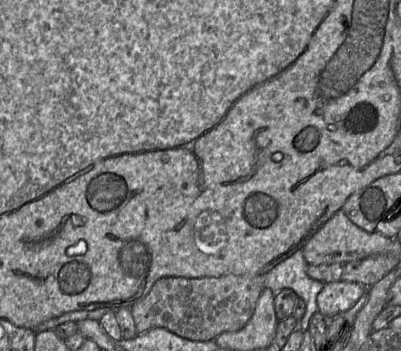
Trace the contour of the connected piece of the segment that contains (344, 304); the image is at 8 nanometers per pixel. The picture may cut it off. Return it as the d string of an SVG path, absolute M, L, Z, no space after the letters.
M343 280L324 282L317 295L318 312L324 315L337 315L352 308L365 291L363 285Z

